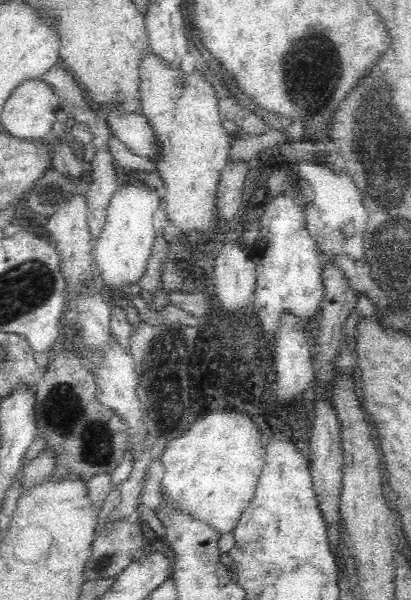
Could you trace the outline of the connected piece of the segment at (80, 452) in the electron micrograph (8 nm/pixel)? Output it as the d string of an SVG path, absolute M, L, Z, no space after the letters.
M71 348L50 349L49 364L35 386L35 396L36 426L57 455L55 477L71 471L87 480L100 472L112 473L121 465L126 452L127 421L96 397L87 362L75 356Z

